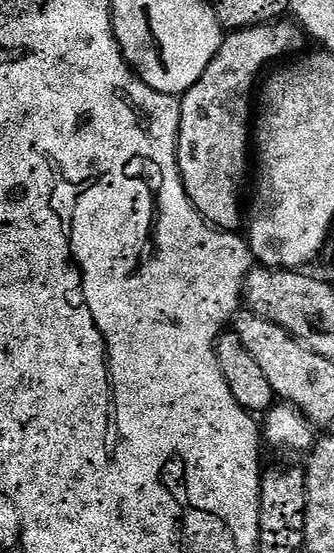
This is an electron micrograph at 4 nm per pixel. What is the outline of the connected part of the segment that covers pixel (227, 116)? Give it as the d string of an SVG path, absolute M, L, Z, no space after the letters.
M270 21L267 23L259 23L255 27L242 27L240 29L233 29L222 38L221 48L219 53L215 53L215 57L211 61L211 65L207 65L207 69L203 73L203 77L199 77L199 81L195 85L191 85L191 89L186 91L184 95L180 96L181 100L181 124L179 125L179 137L177 138L177 168L181 174L183 181L183 189L187 193L187 197L191 201L191 205L196 211L204 217L212 227L217 228L218 231L232 231L234 233L240 232L243 227L243 211L241 215L241 186L245 183L245 170L250 170L251 167L251 103L245 98L254 91L258 86L257 74L264 69L268 63L273 63L276 59L281 59L284 55L296 56L304 43L307 43L307 36L296 22L288 21Z

